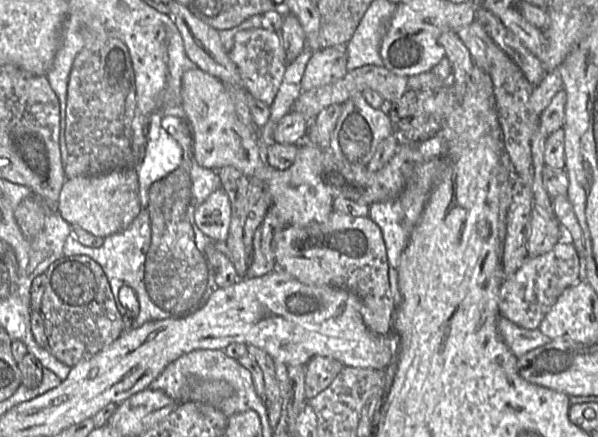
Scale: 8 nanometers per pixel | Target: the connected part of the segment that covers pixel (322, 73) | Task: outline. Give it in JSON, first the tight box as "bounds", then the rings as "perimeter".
{"bounds":[301,46,347,91],"perimeter":[[[332,46],[312,53],[301,82],[302,91],[326,86],[347,74],[347,50]]]}

